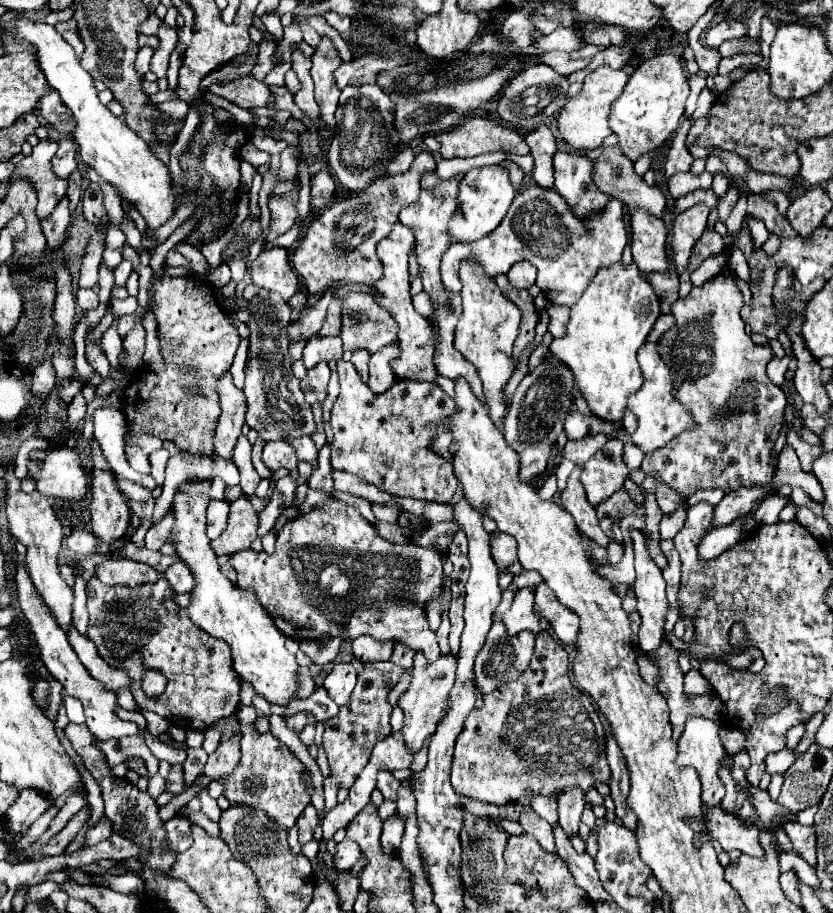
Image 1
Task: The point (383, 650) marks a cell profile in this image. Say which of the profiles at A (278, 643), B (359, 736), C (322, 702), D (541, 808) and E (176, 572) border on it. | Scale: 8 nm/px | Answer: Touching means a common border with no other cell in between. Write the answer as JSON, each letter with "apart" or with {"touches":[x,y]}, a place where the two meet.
{"A":"apart","B":{"touches":[374,661]},"C":"apart","D":"apart","E":"apart"}

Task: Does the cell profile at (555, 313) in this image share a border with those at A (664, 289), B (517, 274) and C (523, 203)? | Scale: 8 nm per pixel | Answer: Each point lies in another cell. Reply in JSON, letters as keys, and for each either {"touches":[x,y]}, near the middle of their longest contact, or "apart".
{"A":"apart","B":"apart","C":{"touches":[560,305]}}

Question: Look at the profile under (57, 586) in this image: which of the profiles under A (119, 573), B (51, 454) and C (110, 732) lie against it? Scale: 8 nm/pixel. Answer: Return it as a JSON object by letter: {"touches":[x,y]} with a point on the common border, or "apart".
{"A":"apart","B":{"touches":[43,495]},"C":{"touches":[43,601]}}

